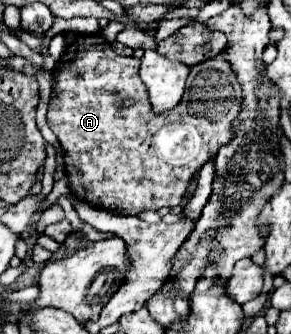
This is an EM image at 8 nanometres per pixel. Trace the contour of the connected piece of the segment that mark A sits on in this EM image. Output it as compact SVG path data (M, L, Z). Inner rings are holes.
M81 35L73 45L67 45L55 67L55 97L49 103L47 123L65 151L65 171L69 175L71 193L99 209L117 209L123 215L179 205L193 175L207 161L215 159L217 151L233 139L233 127L243 105L243 87L225 57L227 49L205 63L189 67L185 95L179 105L155 113L147 87L139 77L139 61L135 57L117 55L109 41L99 35ZM69 51L77 51L73 65L69 65Z

